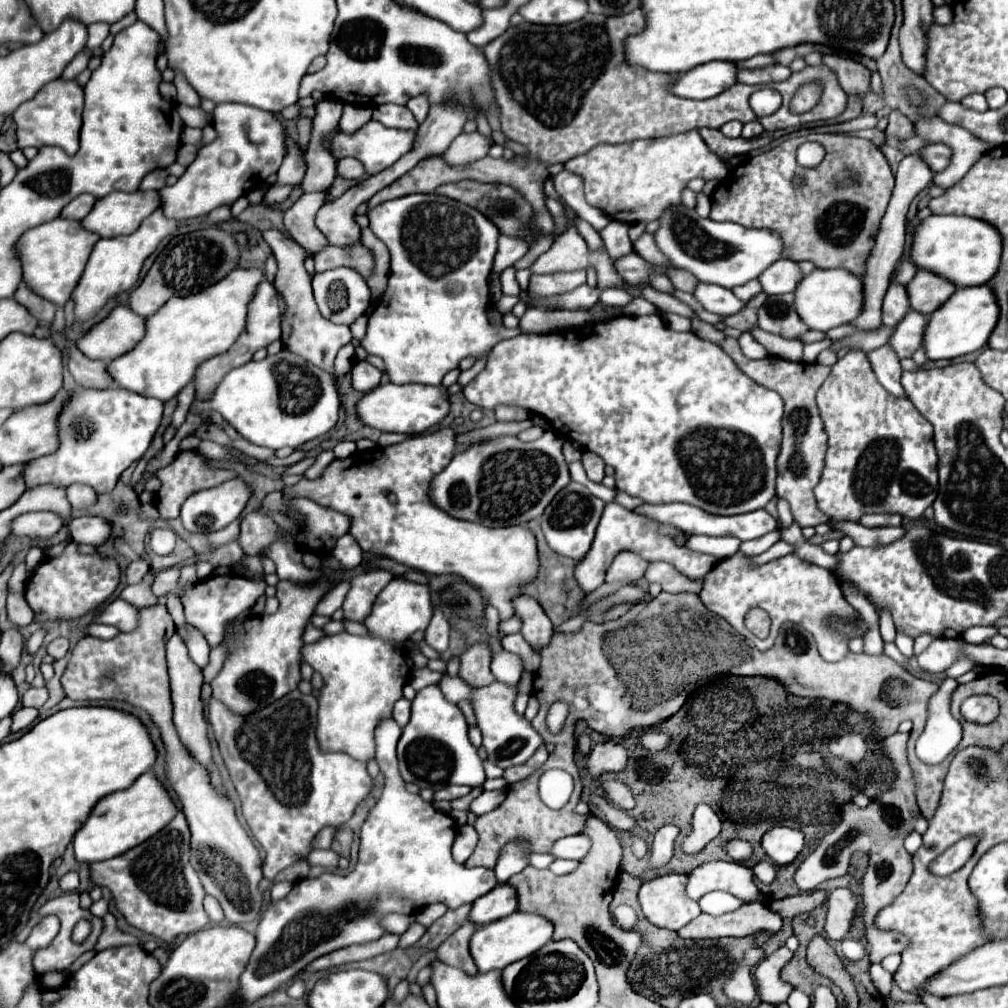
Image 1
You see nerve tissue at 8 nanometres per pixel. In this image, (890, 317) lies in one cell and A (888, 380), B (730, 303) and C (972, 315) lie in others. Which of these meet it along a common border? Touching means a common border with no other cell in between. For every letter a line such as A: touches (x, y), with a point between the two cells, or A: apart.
A: apart
B: apart
C: apart

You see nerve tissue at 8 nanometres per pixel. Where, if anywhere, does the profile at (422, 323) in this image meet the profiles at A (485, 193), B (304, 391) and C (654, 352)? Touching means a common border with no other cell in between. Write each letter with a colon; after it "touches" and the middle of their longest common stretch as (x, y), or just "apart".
A: touches (470, 206)
B: apart
C: touches (503, 340)

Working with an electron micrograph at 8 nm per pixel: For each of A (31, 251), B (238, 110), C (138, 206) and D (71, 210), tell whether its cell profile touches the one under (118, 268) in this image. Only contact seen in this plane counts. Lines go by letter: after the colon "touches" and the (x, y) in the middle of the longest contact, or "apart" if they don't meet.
A: touches (84, 268)
B: touches (169, 217)
C: touches (134, 230)
D: apart

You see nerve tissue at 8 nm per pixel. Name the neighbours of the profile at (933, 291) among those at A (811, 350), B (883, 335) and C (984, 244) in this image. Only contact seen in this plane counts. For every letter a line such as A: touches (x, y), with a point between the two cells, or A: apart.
A: apart
B: apart
C: touches (938, 276)

